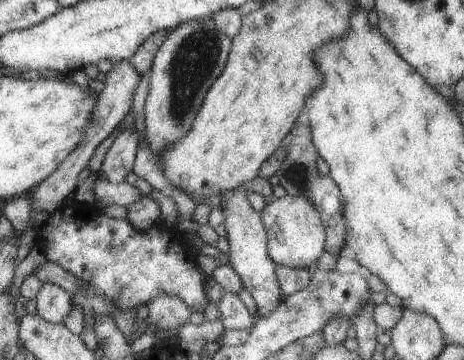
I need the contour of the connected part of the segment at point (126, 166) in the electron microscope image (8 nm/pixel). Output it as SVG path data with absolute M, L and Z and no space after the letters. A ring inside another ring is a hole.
M123 127L106 153L99 171L95 171L98 177L102 176L109 183L125 181L125 177L133 169L137 147L139 147L139 133L135 128Z

